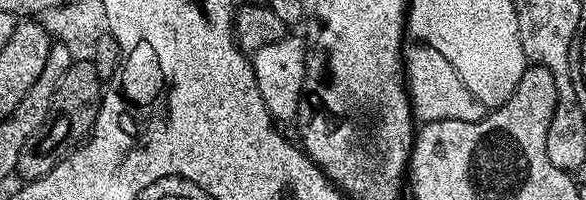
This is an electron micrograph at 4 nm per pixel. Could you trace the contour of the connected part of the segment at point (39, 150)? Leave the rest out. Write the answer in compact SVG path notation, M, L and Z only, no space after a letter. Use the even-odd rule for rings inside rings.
M78 58L69 66L67 73L63 73L63 81L59 81L53 98L52 115L47 126L29 139L27 145L23 145L23 153L19 153L16 174L22 175L22 180L28 181L51 173L57 162L65 158L92 132L102 98L103 81L99 77L97 66L88 58Z

